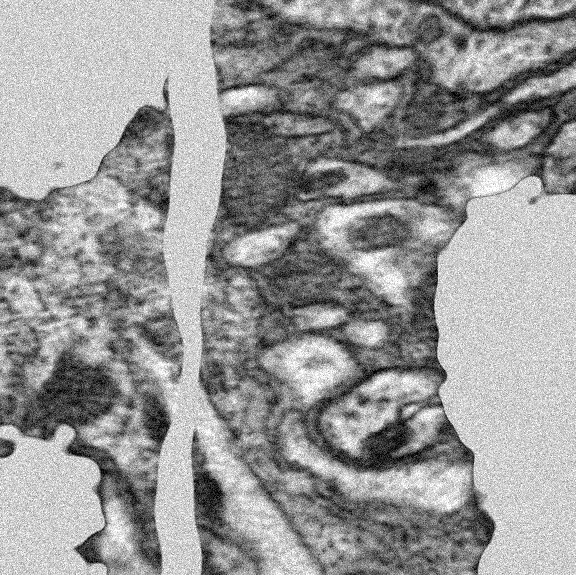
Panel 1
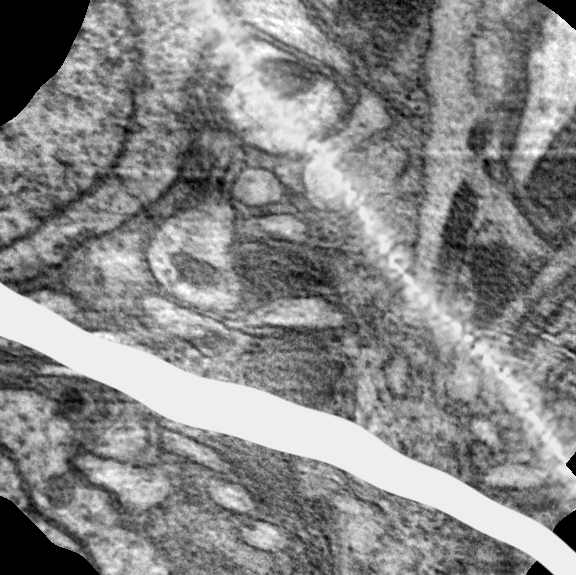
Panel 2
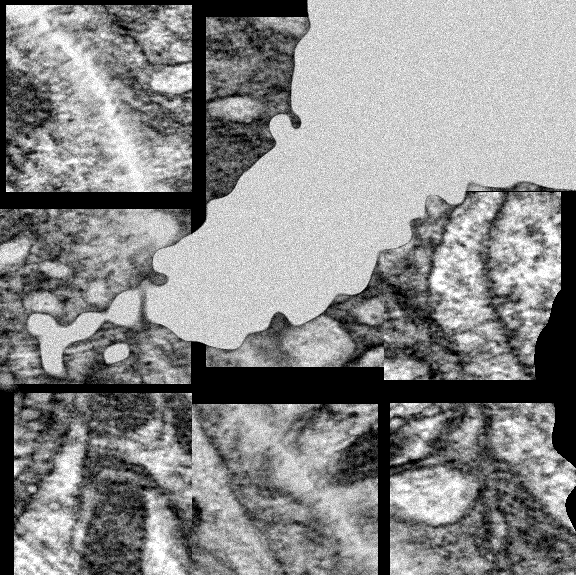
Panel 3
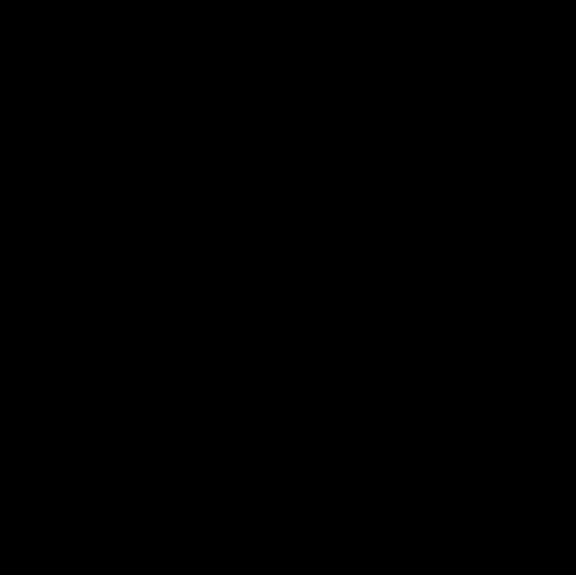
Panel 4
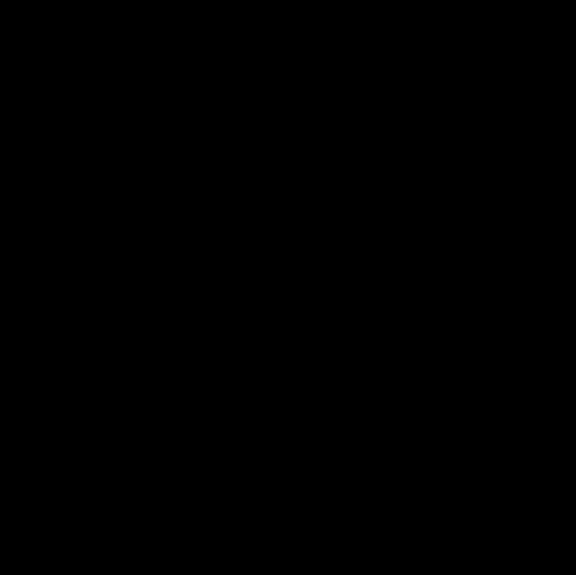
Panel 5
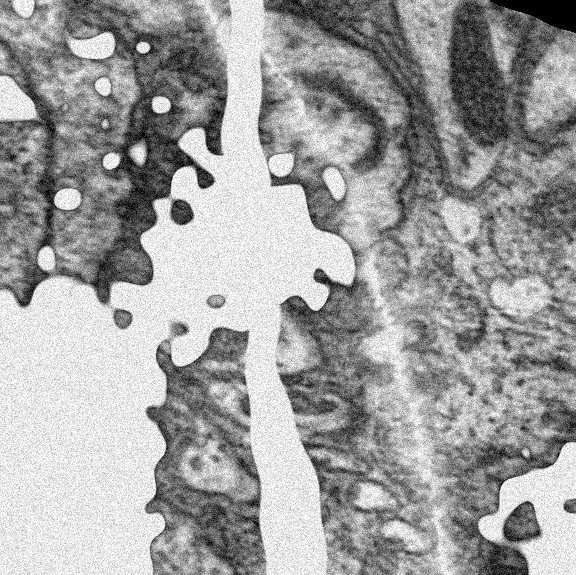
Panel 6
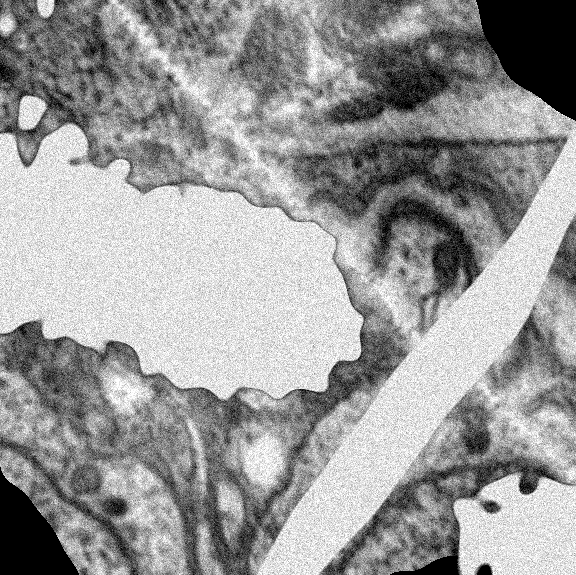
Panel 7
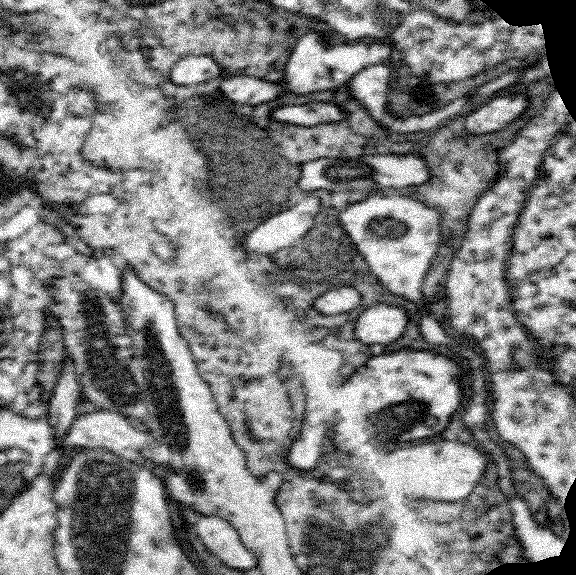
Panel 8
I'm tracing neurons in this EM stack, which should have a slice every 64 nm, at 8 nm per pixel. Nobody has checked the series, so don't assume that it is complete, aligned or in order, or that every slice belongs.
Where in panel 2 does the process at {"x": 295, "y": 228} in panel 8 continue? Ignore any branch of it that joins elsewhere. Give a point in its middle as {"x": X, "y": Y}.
{"x": 288, "y": 311}

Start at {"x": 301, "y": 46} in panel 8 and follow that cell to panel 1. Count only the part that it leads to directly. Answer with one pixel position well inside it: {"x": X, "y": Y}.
{"x": 376, "y": 64}

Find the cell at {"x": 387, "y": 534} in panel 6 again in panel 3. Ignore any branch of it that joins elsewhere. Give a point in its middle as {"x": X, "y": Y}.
{"x": 174, "y": 80}

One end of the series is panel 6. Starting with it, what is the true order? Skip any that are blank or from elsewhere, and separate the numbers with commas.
6, 7, 1, 3, 2, 8

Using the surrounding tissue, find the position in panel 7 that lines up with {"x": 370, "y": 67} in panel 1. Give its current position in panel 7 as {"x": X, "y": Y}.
{"x": 93, "y": 412}

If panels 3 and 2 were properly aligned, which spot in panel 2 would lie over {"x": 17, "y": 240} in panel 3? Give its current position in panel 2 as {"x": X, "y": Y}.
{"x": 500, "y": 482}

